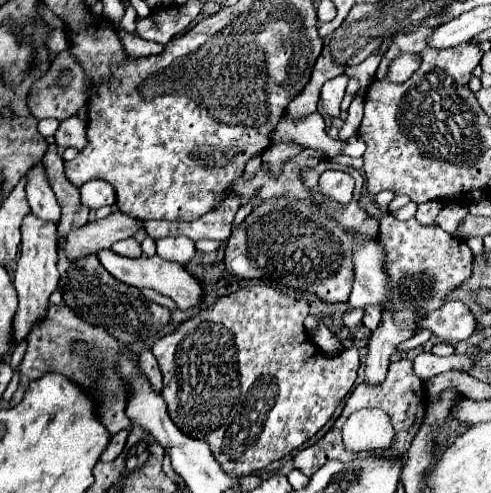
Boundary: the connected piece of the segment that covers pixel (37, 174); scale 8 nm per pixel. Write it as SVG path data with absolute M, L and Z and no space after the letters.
M42 161L34 163L26 171L26 179L28 179L28 183L26 183L26 197L28 197L32 213L36 217L44 219L44 221L58 223L58 219L60 219L60 207L56 203L52 187L50 187L44 163Z

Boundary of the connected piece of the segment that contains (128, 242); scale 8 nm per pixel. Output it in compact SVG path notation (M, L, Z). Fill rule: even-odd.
M124 239L124 241L118 241L112 245L112 251L122 255L122 257L142 257L142 249L140 249L140 243L136 239Z

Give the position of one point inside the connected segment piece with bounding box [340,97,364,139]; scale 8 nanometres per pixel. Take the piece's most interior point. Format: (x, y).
(352, 123)

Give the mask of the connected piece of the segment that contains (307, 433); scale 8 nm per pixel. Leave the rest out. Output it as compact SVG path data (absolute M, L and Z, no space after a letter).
M256 285L256 287L244 287L238 289L232 295L224 295L218 297L214 301L214 305L208 305L204 309L200 309L196 315L192 315L190 319L182 321L170 335L158 339L152 347L154 357L158 359L162 377L164 377L164 389L162 389L162 397L168 405L168 413L174 421L174 425L188 437L194 439L202 439L210 445L212 455L216 457L216 461L220 463L220 467L224 471L228 471L230 475L250 475L258 469L264 469L266 465L282 459L284 455L292 453L294 449L298 449L304 441L308 441L312 435L316 435L332 417L332 413L336 411L336 407L340 405L340 401L344 399L344 395L352 389L354 381L356 381L356 371L360 367L358 363L358 349L356 347L348 347L344 349L338 357L328 359L318 345L314 345L314 341L308 337L308 333L304 331L304 319L308 315L308 303L304 299L292 299L268 285Z

